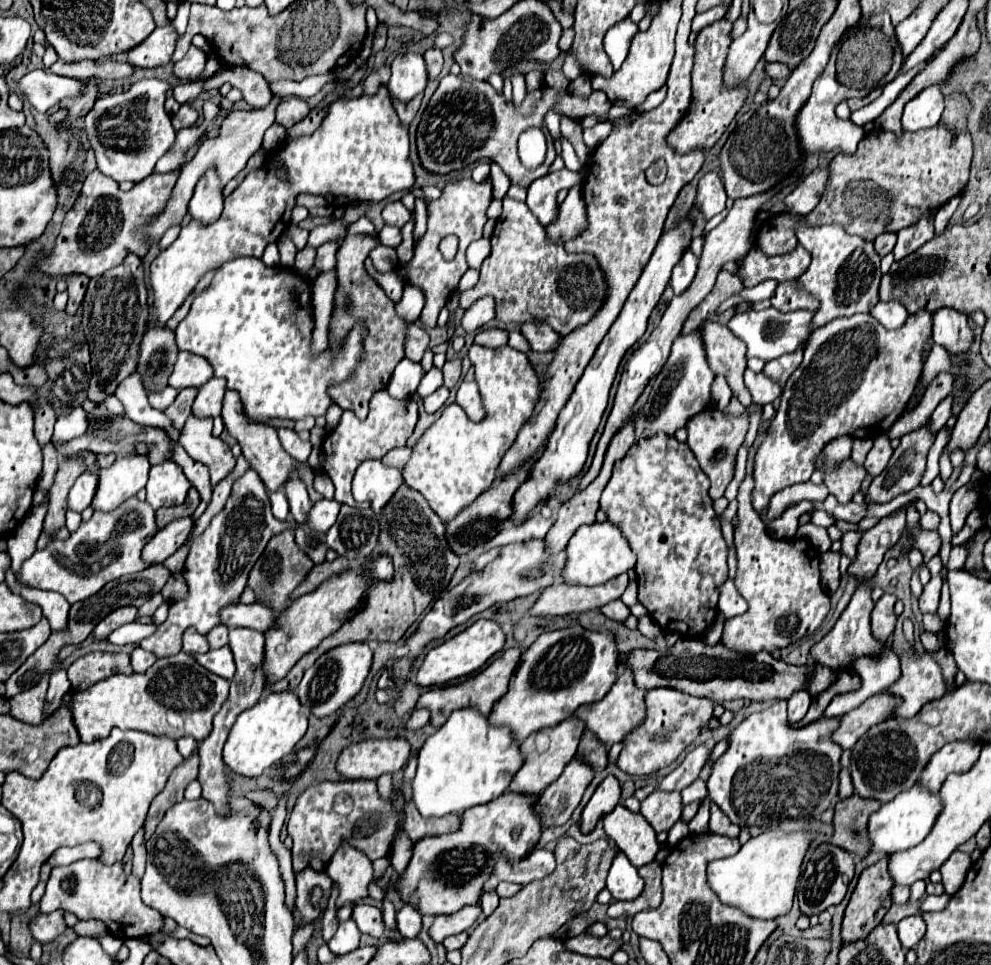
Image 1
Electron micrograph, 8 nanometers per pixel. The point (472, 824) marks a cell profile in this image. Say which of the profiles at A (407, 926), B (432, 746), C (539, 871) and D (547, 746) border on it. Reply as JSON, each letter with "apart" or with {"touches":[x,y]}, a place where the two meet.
{"A":{"touches":[414,908]},"B":{"touches":[484,803]},"C":{"touches":[504,860]},"D":{"touches":[522,793]}}

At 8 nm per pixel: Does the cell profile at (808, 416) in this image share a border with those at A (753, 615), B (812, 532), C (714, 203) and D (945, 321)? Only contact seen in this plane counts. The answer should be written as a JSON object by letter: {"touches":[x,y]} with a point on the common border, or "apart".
{"A":{"touches":[751,498]},"B":"apart","C":"apart","D":{"touches":[932,325]}}

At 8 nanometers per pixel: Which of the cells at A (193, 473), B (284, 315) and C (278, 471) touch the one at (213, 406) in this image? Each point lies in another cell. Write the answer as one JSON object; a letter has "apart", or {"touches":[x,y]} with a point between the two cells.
{"A":"apart","B":{"touches":[224,379]},"C":{"touches":[222,401]}}

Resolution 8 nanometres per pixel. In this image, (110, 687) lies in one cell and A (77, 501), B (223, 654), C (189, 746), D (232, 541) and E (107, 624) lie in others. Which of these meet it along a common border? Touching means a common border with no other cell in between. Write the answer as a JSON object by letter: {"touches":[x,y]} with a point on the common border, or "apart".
{"A":"apart","B":{"touches":[208,669]},"C":{"touches":[188,735]},"D":{"touches":[169,655]},"E":"apart"}

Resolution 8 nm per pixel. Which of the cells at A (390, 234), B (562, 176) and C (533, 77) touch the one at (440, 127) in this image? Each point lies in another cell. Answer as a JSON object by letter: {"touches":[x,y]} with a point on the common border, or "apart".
{"A":"apart","B":{"touches":[537,179]},"C":{"touches":[537,89]}}

